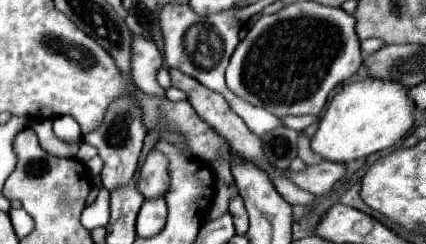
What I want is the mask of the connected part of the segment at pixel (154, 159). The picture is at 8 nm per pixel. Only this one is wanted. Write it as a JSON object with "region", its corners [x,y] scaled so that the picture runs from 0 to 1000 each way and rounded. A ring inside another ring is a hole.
{"region":[[[357,607],[324,730],[324,779],[338,795],[338,811],[376,803],[394,779],[399,721],[394,721],[394,639],[385,639],[376,615]]]}

